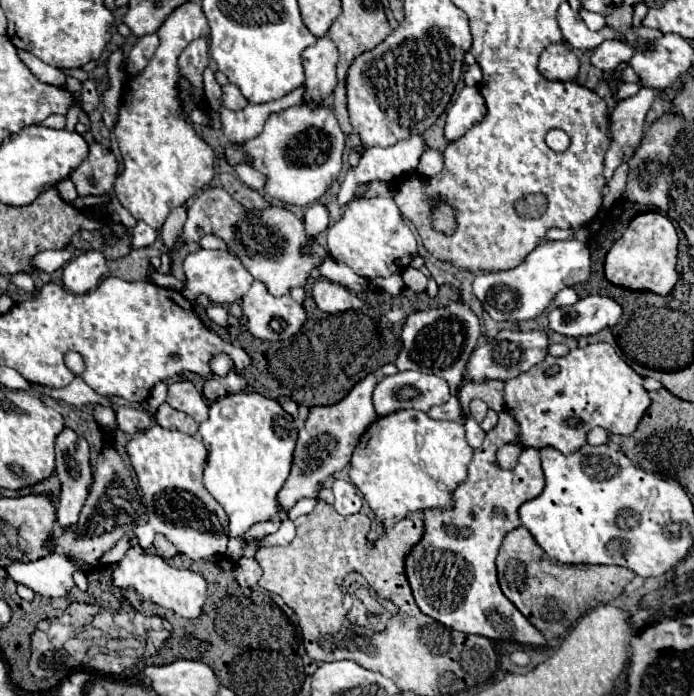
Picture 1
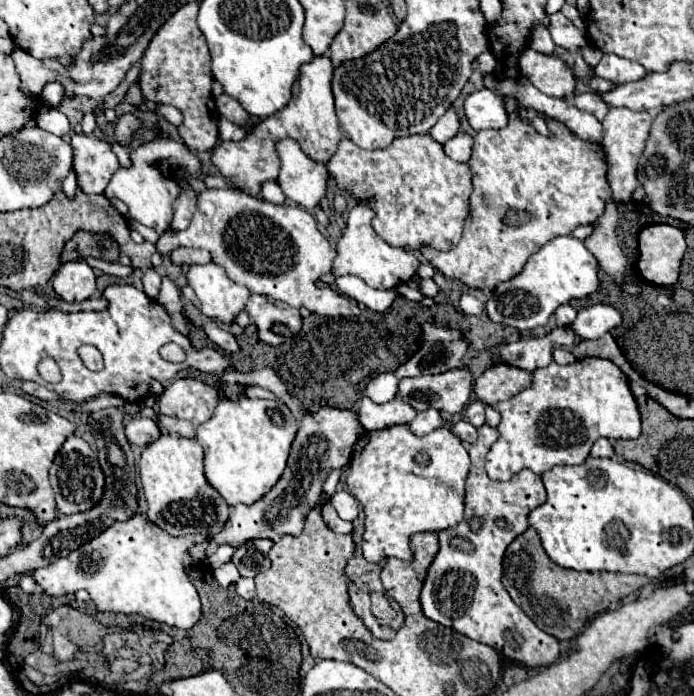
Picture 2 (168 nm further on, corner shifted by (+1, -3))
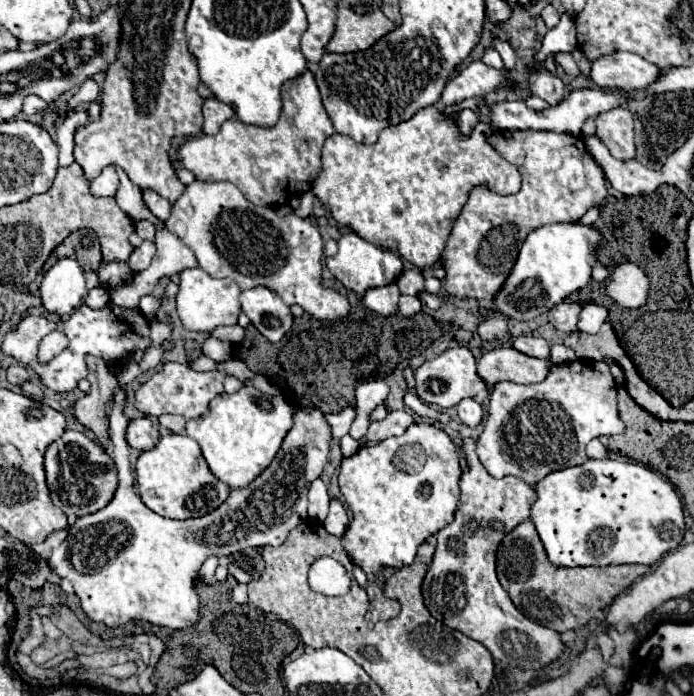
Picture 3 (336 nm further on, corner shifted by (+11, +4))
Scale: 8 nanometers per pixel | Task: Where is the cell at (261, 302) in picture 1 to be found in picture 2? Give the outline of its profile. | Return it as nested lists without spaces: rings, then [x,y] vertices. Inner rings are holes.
[[[251,295],[245,309],[259,329],[259,339],[269,345],[281,345],[301,331],[299,309],[273,301],[265,295]]]

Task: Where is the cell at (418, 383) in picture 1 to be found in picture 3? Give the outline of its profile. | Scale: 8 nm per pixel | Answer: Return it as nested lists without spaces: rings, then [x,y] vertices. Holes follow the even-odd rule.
[[[463,346],[451,348],[437,356],[433,362],[421,364],[415,370],[415,392],[425,404],[437,404],[439,408],[451,408],[463,398],[473,398],[481,404],[489,396],[485,382],[481,382],[481,378],[477,376],[473,354]]]

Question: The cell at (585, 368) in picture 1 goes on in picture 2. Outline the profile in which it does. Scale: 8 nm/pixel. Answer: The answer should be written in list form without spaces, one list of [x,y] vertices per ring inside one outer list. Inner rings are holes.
[[[587,357],[571,365],[551,363],[533,373],[533,387],[519,391],[507,401],[499,401],[495,409],[501,413],[501,423],[497,425],[499,439],[491,445],[485,469],[491,479],[507,481],[521,469],[531,469],[537,475],[543,475],[555,465],[583,465],[589,457],[593,443],[599,437],[607,439],[637,439],[641,435],[641,415],[635,403],[633,393],[629,391],[629,381],[625,373],[611,363],[609,359]]]

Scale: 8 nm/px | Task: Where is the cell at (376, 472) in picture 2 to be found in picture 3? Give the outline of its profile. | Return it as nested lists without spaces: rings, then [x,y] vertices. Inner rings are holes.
[[[413,424],[401,436],[385,438],[373,446],[361,446],[353,456],[341,462],[339,472],[339,488],[345,496],[345,502],[353,510],[353,522],[349,524],[345,536],[341,538],[341,546],[349,552],[349,558],[363,568],[369,580],[373,580],[381,566],[409,566],[417,554],[417,546],[427,540],[427,536],[435,534],[449,522],[453,522],[455,510],[459,506],[459,456],[451,438],[433,424]],[[409,446],[419,446],[425,454],[425,464],[419,464],[419,450],[413,448],[411,454],[405,450],[401,460],[399,452]]]

